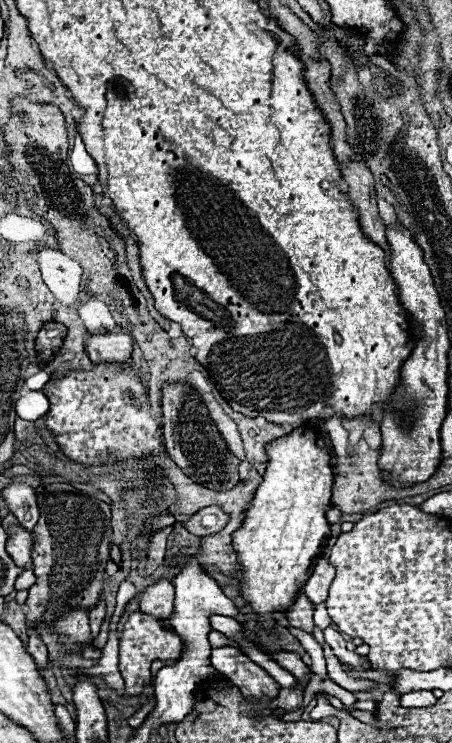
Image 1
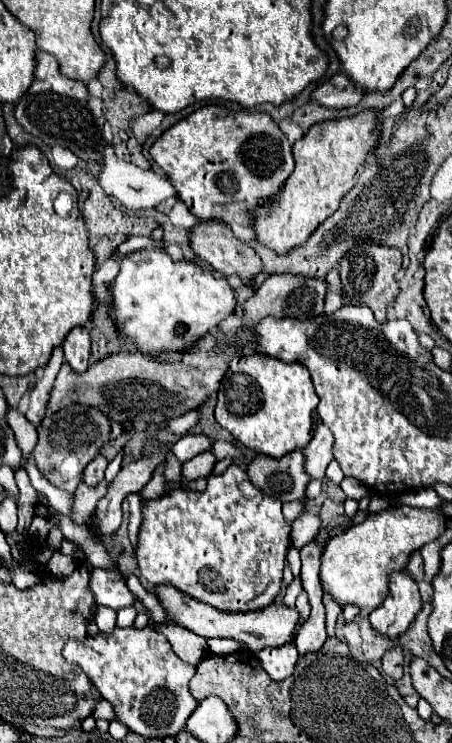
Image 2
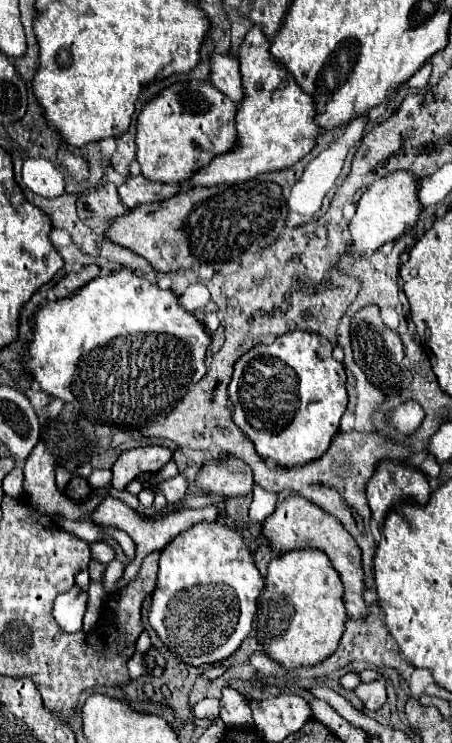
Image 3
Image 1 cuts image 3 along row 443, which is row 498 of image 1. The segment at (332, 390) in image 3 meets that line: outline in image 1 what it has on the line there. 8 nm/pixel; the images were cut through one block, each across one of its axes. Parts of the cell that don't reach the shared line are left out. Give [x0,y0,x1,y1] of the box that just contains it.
[232,428,334,632]

